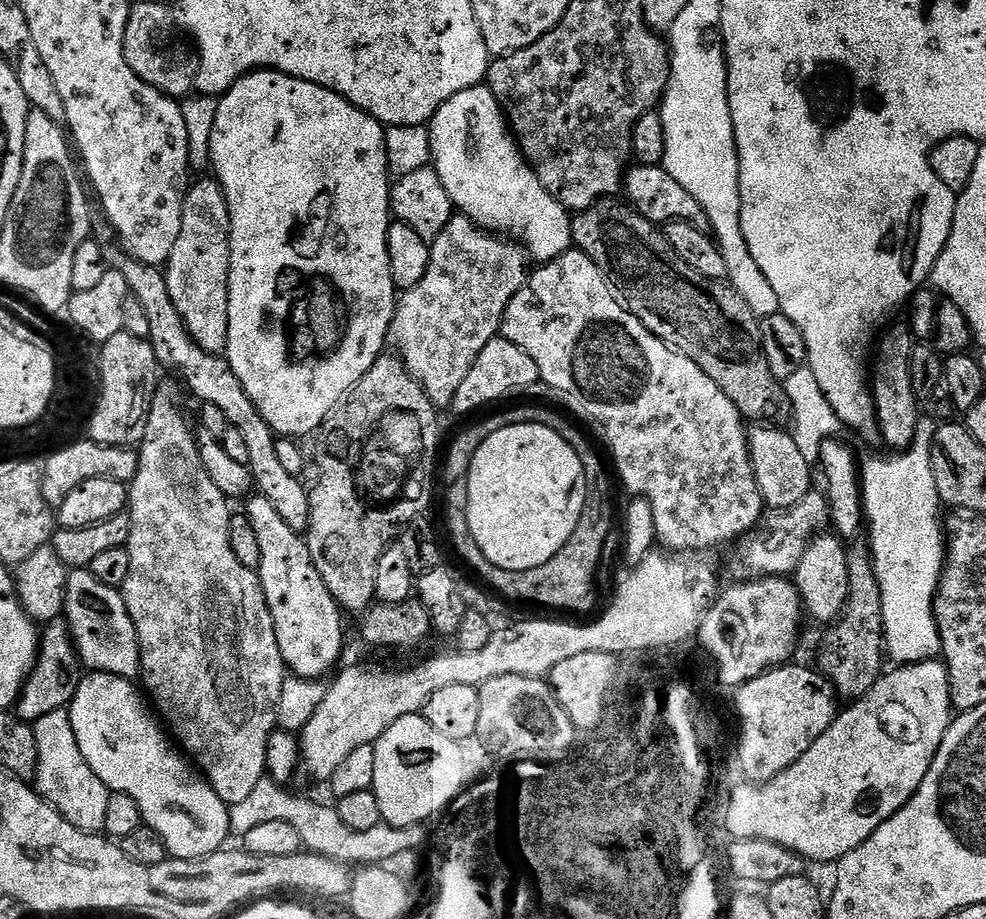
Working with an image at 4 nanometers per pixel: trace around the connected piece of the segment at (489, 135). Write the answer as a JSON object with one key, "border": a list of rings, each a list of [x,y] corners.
{"border":[[[487,86],[454,94],[432,115],[430,131],[432,164],[459,215],[469,216],[486,232],[510,234],[536,262],[558,258],[573,247],[572,216],[538,182],[538,174],[529,166]]]}

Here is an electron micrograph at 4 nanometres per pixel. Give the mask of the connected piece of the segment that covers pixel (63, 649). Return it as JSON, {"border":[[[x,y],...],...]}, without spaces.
{"border":[[[61,618],[51,620],[43,625],[38,636],[36,664],[25,680],[20,696],[16,699],[14,711],[18,718],[35,722],[46,714],[54,714],[54,710],[65,710],[72,703],[74,694],[78,694],[78,686],[82,679],[80,656],[76,652],[76,641],[72,639],[72,631],[68,621]]]}

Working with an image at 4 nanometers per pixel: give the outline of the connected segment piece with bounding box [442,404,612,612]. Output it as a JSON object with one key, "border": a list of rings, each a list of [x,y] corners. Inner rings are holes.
{"border":[[[524,404],[521,408],[512,408],[509,412],[500,412],[489,420],[480,420],[469,428],[464,428],[452,440],[448,448],[448,457],[442,460],[442,480],[467,480],[470,462],[474,454],[478,454],[478,446],[490,438],[490,434],[498,434],[506,426],[515,424],[541,424],[554,430],[578,454],[584,467],[584,479],[588,482],[588,497],[582,510],[582,518],[578,518],[578,526],[574,526],[574,534],[550,558],[550,562],[542,562],[542,566],[534,566],[534,570],[515,572],[502,570],[502,566],[494,566],[486,554],[474,542],[468,529],[468,488],[456,488],[452,492],[452,505],[446,509],[448,515],[448,532],[452,535],[452,544],[456,552],[493,588],[501,592],[508,600],[521,600],[524,604],[537,604],[540,608],[557,608],[560,612],[584,612],[596,600],[596,571],[600,568],[600,559],[604,556],[604,547],[608,544],[608,535],[612,532],[612,484],[604,473],[604,464],[598,453],[592,449],[590,441],[576,424],[571,424],[560,412],[552,408],[535,408],[532,404]]]}

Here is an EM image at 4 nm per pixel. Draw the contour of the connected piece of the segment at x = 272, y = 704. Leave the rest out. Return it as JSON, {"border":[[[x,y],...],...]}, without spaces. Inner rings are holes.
{"border":[[[161,387],[152,399],[152,409],[146,422],[146,434],[138,445],[138,451],[140,462],[136,477],[130,481],[126,509],[132,518],[132,529],[126,545],[130,554],[130,578],[126,578],[122,595],[126,602],[126,610],[134,622],[134,630],[138,634],[140,670],[142,681],[144,680],[145,684],[143,687],[146,692],[146,687],[148,687],[147,695],[150,697],[155,711],[162,717],[163,723],[167,725],[171,735],[178,741],[179,747],[189,757],[194,758],[195,767],[199,769],[211,788],[216,791],[218,798],[222,798],[224,804],[231,806],[245,801],[253,793],[254,786],[258,785],[259,780],[266,776],[268,743],[272,733],[278,728],[276,707],[282,698],[286,669],[274,634],[274,618],[270,614],[270,606],[266,606],[266,594],[260,581],[259,571],[242,566],[242,562],[238,562],[238,554],[234,554],[234,546],[230,538],[234,512],[233,509],[228,509],[229,497],[224,496],[222,490],[218,490],[218,486],[214,486],[210,474],[206,474],[206,466],[202,466],[200,457],[197,433],[195,431],[192,433],[192,428],[188,425],[188,420],[184,417],[184,412],[180,409],[175,394],[168,388]]]}

